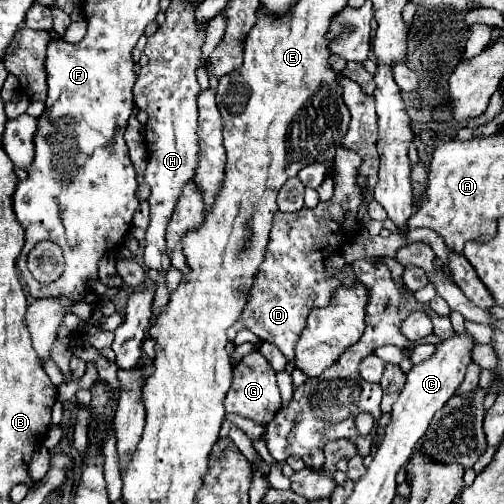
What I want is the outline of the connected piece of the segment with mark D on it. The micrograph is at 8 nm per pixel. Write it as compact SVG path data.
M339 146L332 172L335 193L331 201L319 203L315 209L303 207L301 213L275 213L267 253L259 271L255 273L251 297L241 317L229 331L235 333L247 327L263 341L275 343L281 349L281 353L289 361L293 361L293 349L297 345L297 337L305 329L309 311L313 307L329 305L331 291L341 283L349 285L355 279L353 269L341 271L335 277L325 277L323 259L333 255L345 243L345 239L351 239L359 229L359 225L355 223L355 213L363 199L361 187L357 183L361 163L362 159L355 151Z

